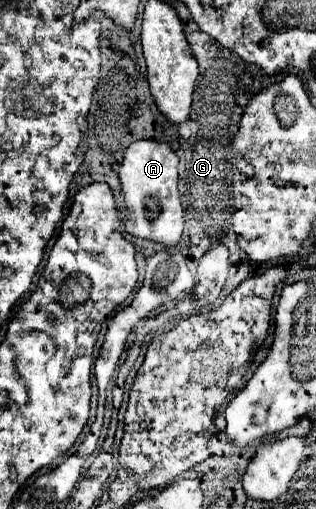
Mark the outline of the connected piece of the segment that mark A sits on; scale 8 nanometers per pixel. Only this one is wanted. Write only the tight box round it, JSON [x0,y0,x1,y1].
[118,141,184,247]

